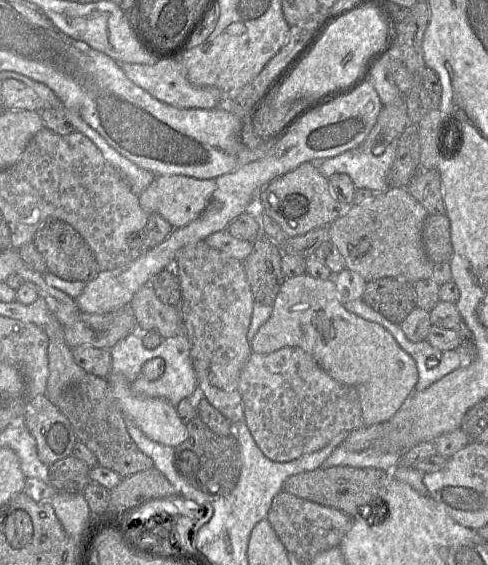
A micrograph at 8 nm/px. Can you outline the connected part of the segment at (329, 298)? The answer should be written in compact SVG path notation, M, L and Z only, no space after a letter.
M308 274L286 278L271 317L250 345L253 352L262 354L284 347L299 347L309 353L333 379L356 389L364 427L391 419L418 381L414 359L381 325L346 310L333 278L321 280Z

